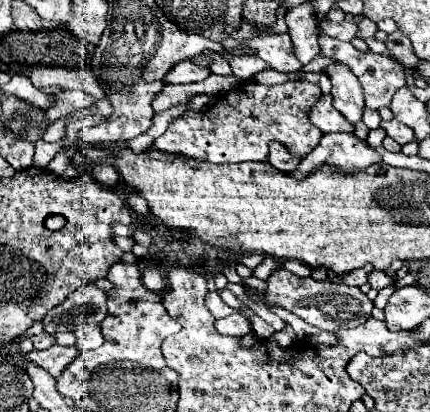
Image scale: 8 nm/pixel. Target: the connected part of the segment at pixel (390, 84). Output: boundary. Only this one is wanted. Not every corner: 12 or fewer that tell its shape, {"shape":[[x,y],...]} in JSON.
{"shape":[[320,30],[324,56],[352,68],[366,106],[386,108],[406,82],[402,66]]}

